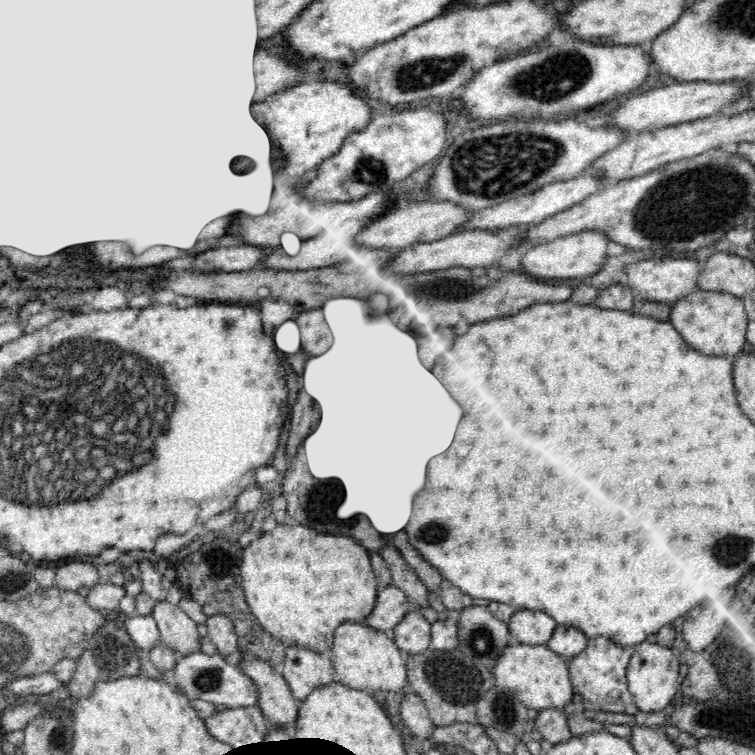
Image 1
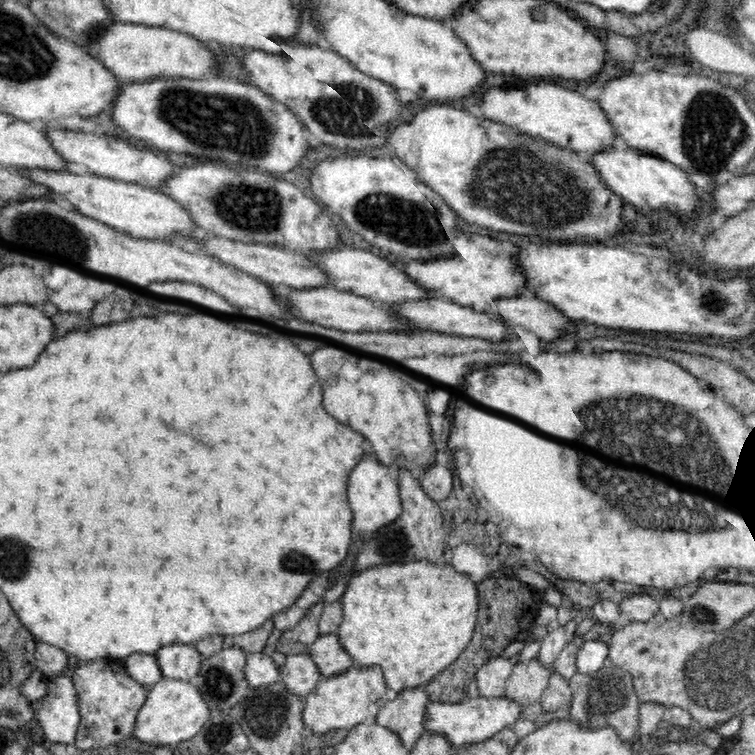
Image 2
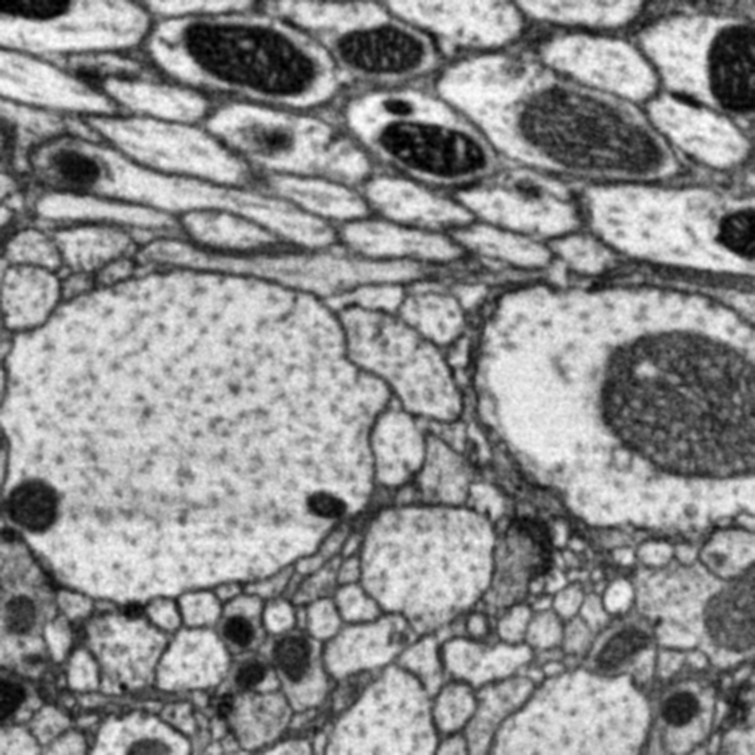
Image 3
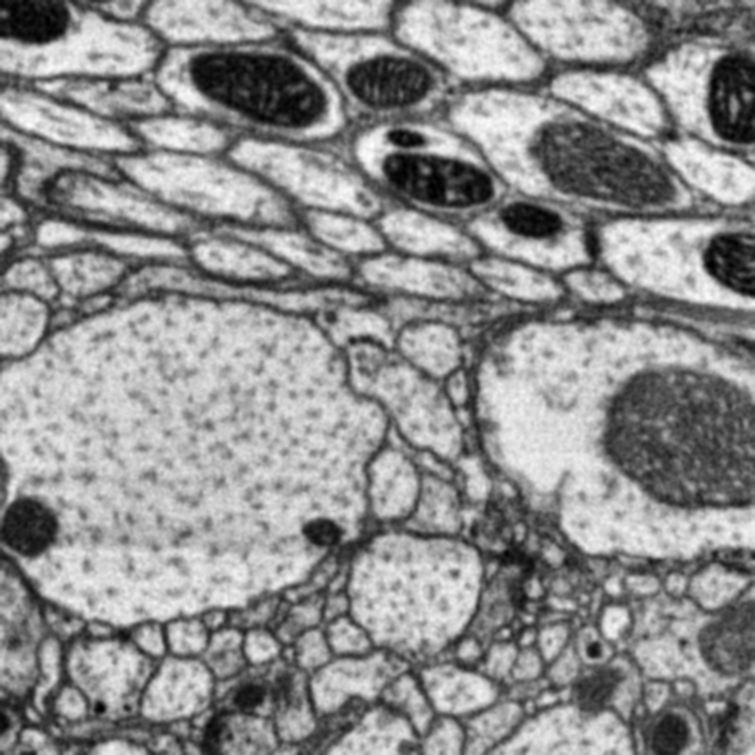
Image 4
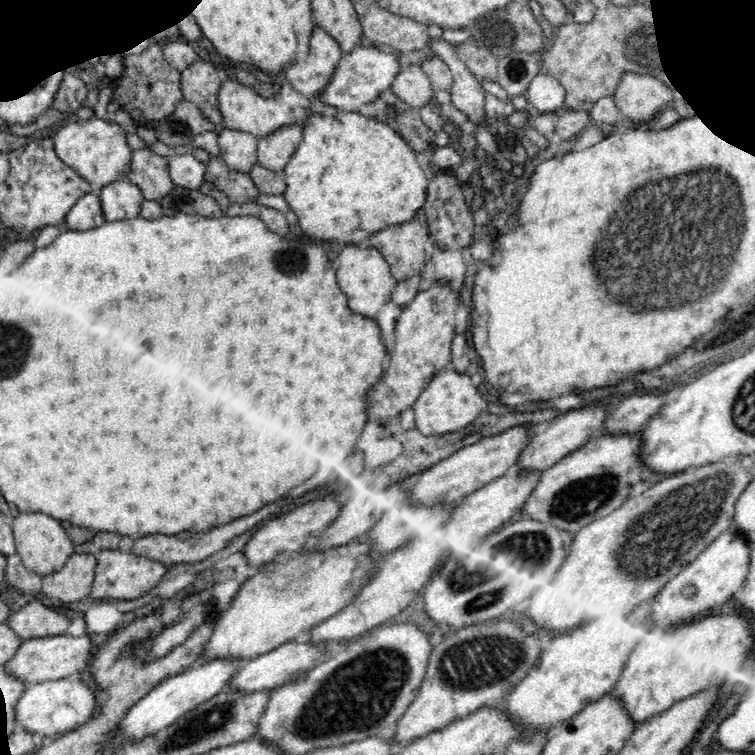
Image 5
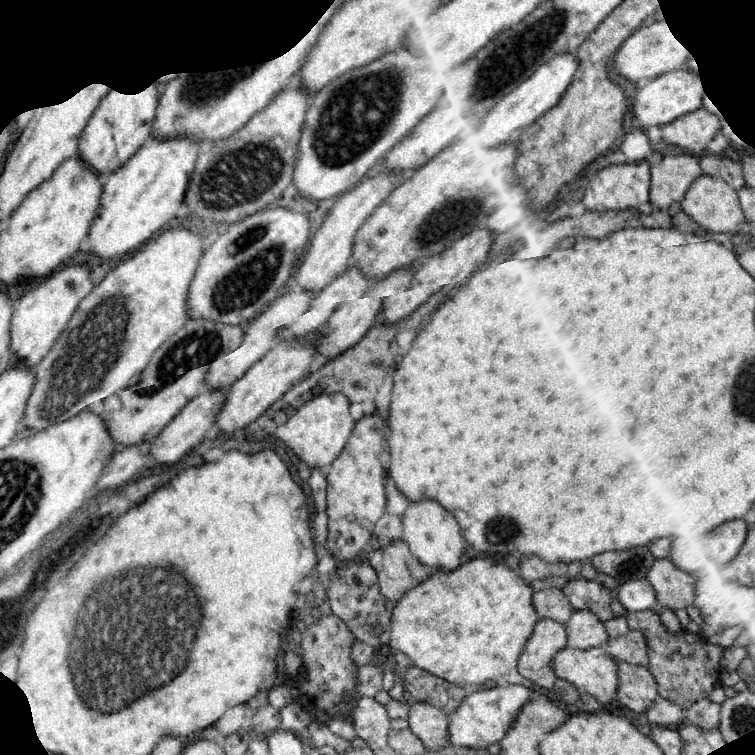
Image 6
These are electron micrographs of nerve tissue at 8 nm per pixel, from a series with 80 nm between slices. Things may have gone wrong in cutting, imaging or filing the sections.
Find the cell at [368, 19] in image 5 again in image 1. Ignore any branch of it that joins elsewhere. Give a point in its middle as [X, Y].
[245, 728]

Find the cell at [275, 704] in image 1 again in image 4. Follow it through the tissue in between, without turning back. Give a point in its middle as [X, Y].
[440, 750]

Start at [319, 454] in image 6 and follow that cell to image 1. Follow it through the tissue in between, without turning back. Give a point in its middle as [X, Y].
[320, 332]

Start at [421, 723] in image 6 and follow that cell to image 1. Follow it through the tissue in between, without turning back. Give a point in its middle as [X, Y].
[221, 632]

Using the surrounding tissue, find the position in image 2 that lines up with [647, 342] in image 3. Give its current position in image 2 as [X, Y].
[606, 410]

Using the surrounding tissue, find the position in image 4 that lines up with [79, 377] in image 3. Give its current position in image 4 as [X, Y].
[75, 404]

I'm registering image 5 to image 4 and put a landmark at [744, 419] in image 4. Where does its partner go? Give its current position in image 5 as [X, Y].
[725, 249]

